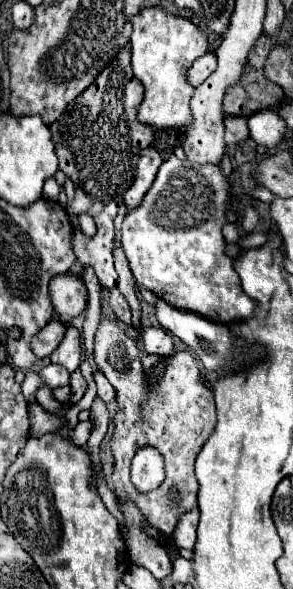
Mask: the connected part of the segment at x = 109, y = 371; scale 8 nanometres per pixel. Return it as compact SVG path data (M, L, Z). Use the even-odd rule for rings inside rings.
M101 316L99 328L95 332L95 348L93 348L95 364L117 390L117 416L115 416L115 434L109 442L113 456L115 456L115 494L131 498L147 518L147 522L163 534L171 534L181 512L187 512L197 506L197 478L195 478L195 458L197 452L203 448L207 436L215 428L215 400L213 392L203 384L197 364L189 352L177 352L169 358L167 372L161 380L147 382L147 376L141 368L139 348L135 340L117 324L117 320L109 320ZM153 446L161 454L169 454L165 462L165 482L147 494L139 494L139 490L129 480L129 466L133 454L143 448ZM169 492L181 492L181 508L173 508L169 504Z

